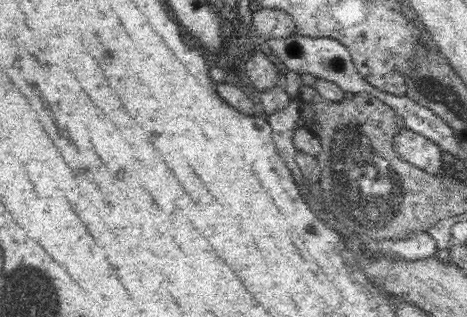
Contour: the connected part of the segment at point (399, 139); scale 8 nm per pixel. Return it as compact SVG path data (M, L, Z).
M404 127L394 136L393 148L402 159L430 174L442 172L441 148L422 134Z

